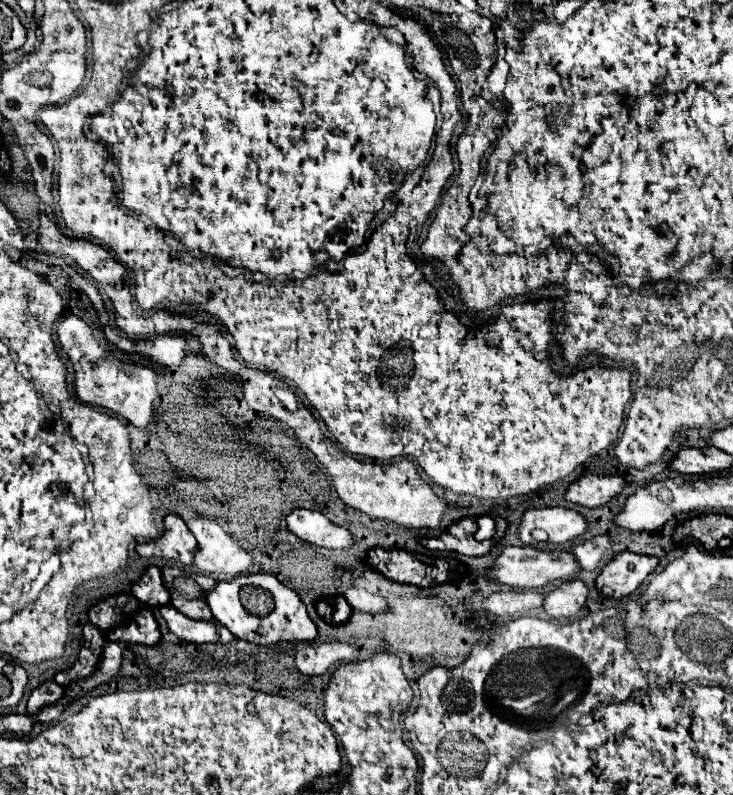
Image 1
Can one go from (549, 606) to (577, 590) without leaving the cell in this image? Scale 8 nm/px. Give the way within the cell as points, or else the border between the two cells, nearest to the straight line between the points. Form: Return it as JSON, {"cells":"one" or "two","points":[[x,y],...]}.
{"cells":"one","points":[[563,599]]}

